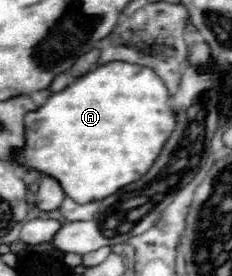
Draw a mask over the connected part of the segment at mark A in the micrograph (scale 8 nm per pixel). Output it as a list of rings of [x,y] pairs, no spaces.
[[[109,62],[49,96],[39,110],[25,116],[27,144],[19,150],[17,162],[51,172],[75,202],[97,202],[147,174],[169,140],[175,120],[167,86],[151,68]]]

